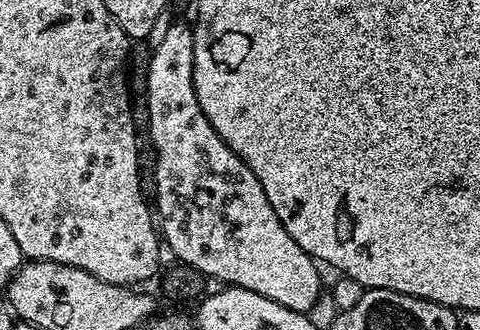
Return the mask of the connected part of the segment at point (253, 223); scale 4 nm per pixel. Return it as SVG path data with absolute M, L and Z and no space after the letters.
M189 22L174 23L160 35L146 67L146 119L150 122L150 139L158 154L154 163L154 191L158 194L156 219L165 246L166 243L170 246L179 264L199 271L207 280L219 279L219 284L260 293L260 297L268 297L293 311L310 312L323 294L319 264L288 237L288 229L280 225L276 209L272 209L268 197L264 197L256 173L228 149L220 133L216 133L208 117L204 117L194 88L193 26Z

